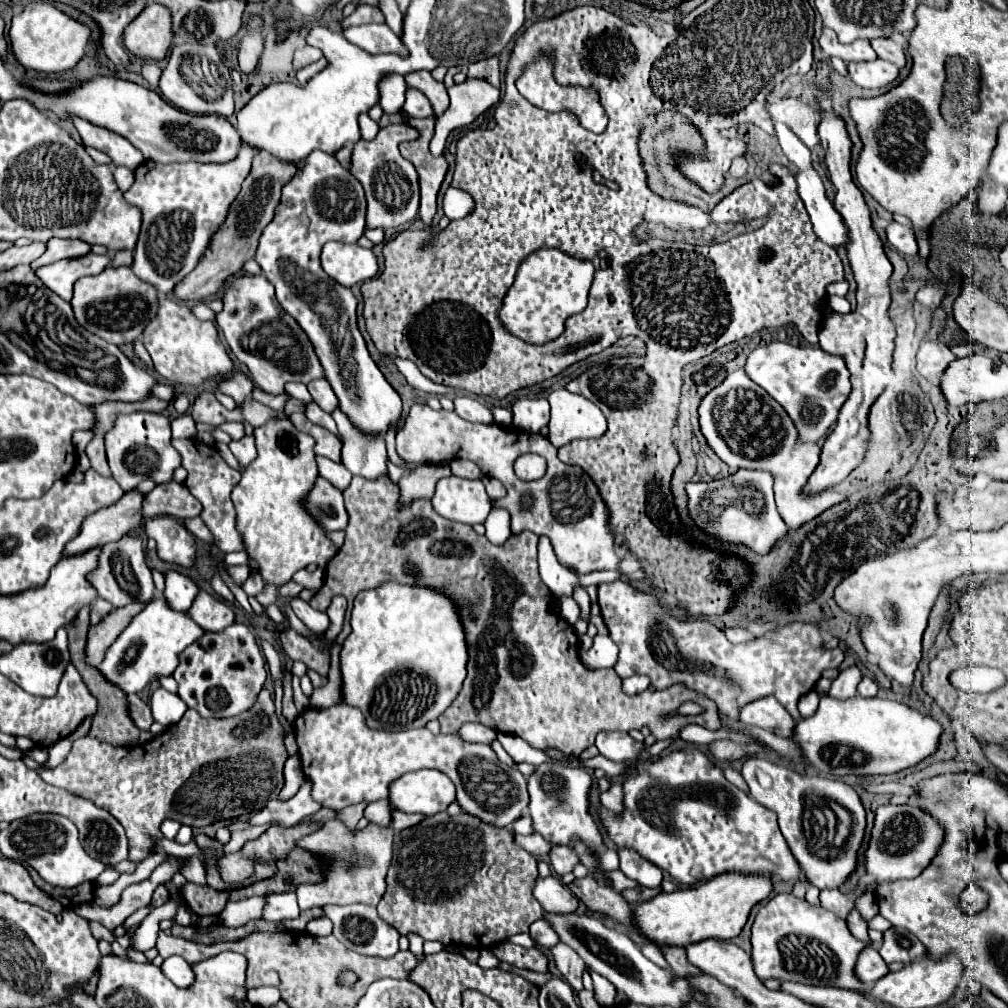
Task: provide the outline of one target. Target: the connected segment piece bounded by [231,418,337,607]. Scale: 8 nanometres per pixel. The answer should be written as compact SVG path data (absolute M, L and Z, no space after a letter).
M273 418L263 426L253 428L259 456L243 470L243 478L233 488L231 500L237 510L237 528L243 536L247 554L261 566L261 576L267 588L255 599L263 606L279 602L277 584L285 584L291 576L309 566L327 566L337 554L319 524L305 512L303 498L317 478L313 438L299 432L289 418Z

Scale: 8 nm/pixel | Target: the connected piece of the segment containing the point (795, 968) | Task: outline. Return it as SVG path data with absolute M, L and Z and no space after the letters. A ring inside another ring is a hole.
M777 894L763 904L751 928L753 970L765 978L789 980L811 986L845 986L853 988L853 966L863 942L855 940L845 920L815 908L793 894Z

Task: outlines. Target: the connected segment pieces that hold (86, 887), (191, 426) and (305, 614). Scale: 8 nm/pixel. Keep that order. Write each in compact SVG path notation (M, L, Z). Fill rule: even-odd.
M31 872L33 876L33 882L45 890L47 894L51 894L53 898L57 898L65 908L69 906L77 906L77 904L83 904L83 902L91 902L91 894L93 894L93 888L91 884L81 884L81 886L75 886L75 888L69 888L69 890L63 890L63 888L55 888L55 886L49 886L45 880L41 880L35 872Z
M191 414L177 416L171 422L171 432L173 432L173 438L195 438L197 428L195 428L195 420L191 418ZM179 434L183 434L183 436L179 436Z
M299 596L293 598L291 602L291 608L293 612L297 614L297 618L311 630L311 632L325 632L327 626L329 626L329 618L325 612L319 612L319 610L313 610L305 600L301 600Z

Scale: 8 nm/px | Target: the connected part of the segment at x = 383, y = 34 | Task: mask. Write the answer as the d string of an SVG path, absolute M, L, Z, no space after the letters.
M387 24L351 26L343 34L351 44L363 48L369 54L405 54L401 38Z

